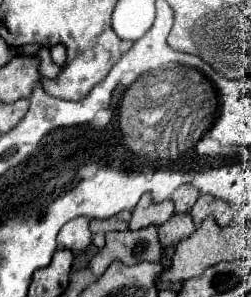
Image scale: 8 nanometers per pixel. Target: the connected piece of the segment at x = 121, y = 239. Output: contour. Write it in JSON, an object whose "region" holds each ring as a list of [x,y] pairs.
{"region":[[[145,227],[139,231],[107,233],[105,247],[91,259],[91,271],[101,277],[111,261],[123,261],[125,265],[137,265],[143,261],[159,261],[161,245],[157,227]]]}

